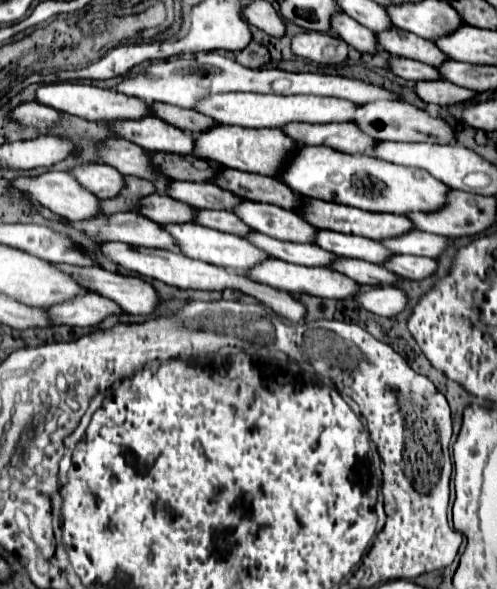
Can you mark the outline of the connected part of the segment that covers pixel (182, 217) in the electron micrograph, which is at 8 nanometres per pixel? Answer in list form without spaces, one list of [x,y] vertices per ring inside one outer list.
[[[152,194],[140,202],[140,214],[158,224],[184,224],[196,220],[196,208],[170,198],[168,194]]]

